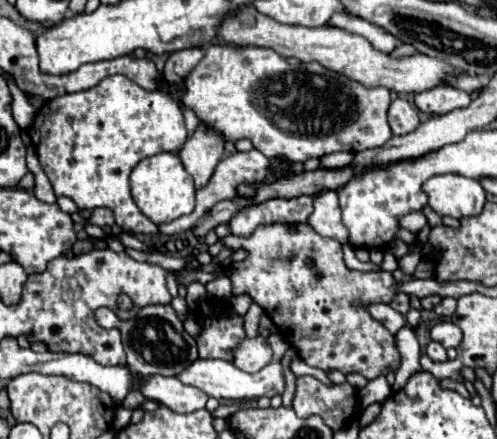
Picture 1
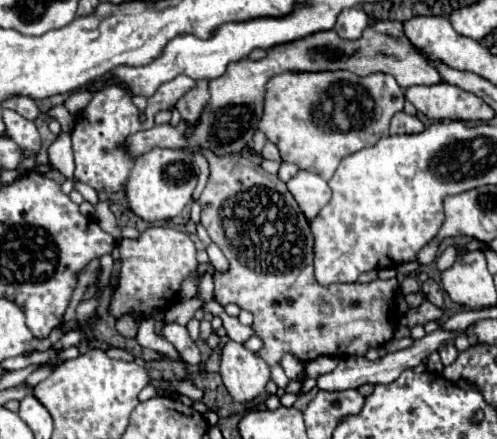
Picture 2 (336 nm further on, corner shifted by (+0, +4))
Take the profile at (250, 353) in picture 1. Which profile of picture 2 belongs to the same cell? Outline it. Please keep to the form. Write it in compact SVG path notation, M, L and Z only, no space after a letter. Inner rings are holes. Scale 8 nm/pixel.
M228 340L222 346L220 376L236 402L248 402L264 392L264 386L270 380L270 368L256 352Z

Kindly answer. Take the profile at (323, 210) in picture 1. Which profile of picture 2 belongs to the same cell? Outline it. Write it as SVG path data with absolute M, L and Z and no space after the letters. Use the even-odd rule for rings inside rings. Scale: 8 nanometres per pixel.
M300 170L300 174L296 174L296 178L288 182L288 190L292 192L294 200L298 202L300 210L308 220L314 220L332 198L328 182L322 180L318 174L306 170Z

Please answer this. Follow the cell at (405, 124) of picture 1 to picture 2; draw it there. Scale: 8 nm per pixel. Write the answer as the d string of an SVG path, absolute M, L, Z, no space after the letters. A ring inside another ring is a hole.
M396 112L390 122L390 134L414 134L420 130L424 130L424 124L418 120L418 116L406 112Z

